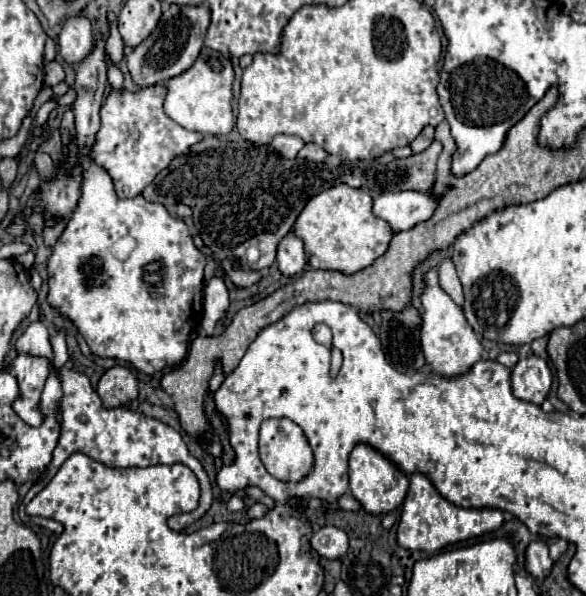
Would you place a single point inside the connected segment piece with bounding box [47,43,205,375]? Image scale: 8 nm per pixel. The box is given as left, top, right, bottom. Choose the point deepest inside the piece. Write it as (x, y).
(121, 318)

